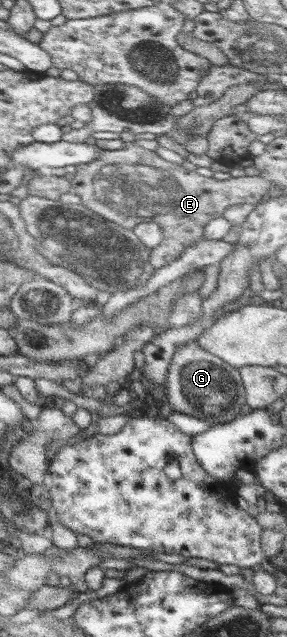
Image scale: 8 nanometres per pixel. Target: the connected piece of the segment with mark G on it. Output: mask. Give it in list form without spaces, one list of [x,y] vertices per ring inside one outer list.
[[[196,340],[174,348],[164,385],[166,400],[172,411],[204,420],[211,425],[230,422],[245,404],[243,384],[237,369],[202,350]]]

